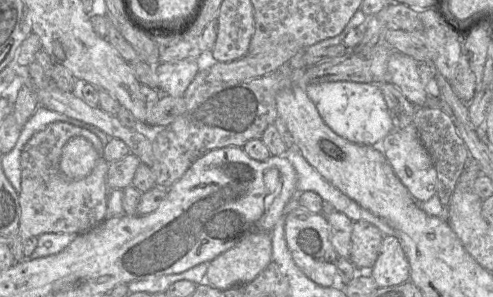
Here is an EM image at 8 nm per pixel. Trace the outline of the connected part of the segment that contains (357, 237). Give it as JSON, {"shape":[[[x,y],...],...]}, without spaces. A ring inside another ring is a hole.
{"shape":[[[353,222],[349,261],[355,268],[372,268],[379,256],[384,235],[368,222]]]}

